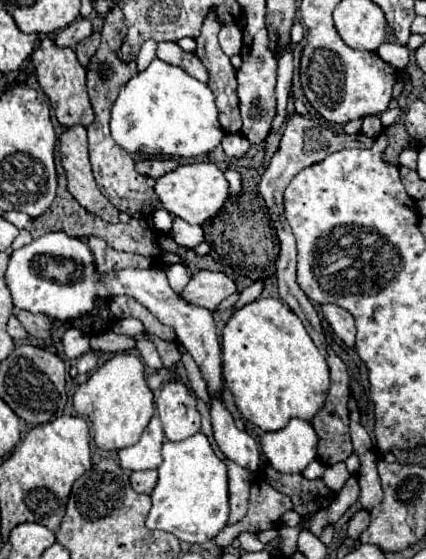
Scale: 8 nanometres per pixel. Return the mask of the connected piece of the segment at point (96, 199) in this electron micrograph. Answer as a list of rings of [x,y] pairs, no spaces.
[[[81,125],[67,129],[59,141],[59,153],[67,177],[67,189],[77,203],[103,221],[117,223],[119,211],[101,195],[91,173],[87,155],[87,129]]]

